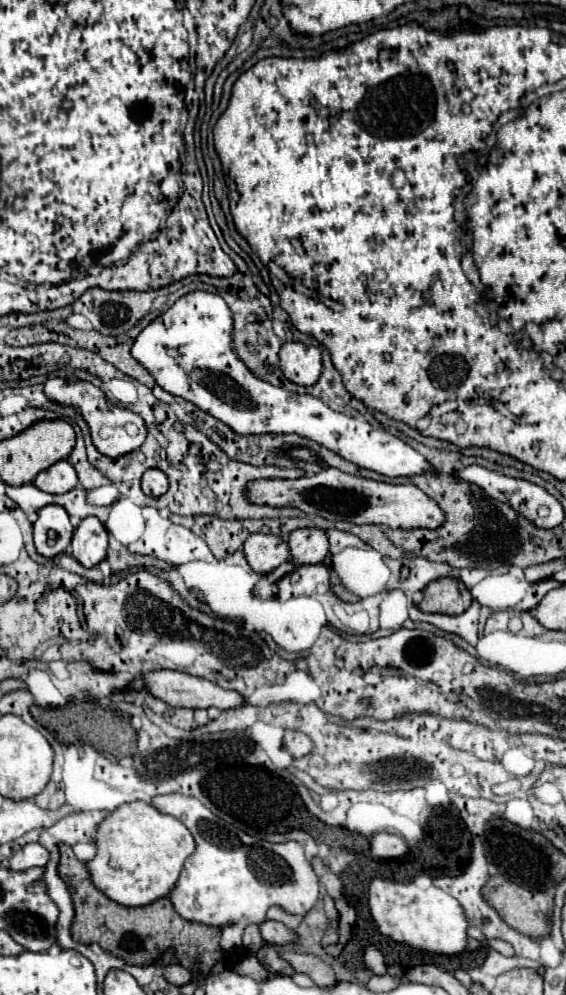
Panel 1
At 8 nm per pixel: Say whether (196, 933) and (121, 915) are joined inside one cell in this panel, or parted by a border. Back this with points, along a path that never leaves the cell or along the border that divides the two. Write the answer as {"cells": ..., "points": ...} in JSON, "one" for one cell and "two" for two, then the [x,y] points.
{"cells":"one","points":[[186,936]]}

